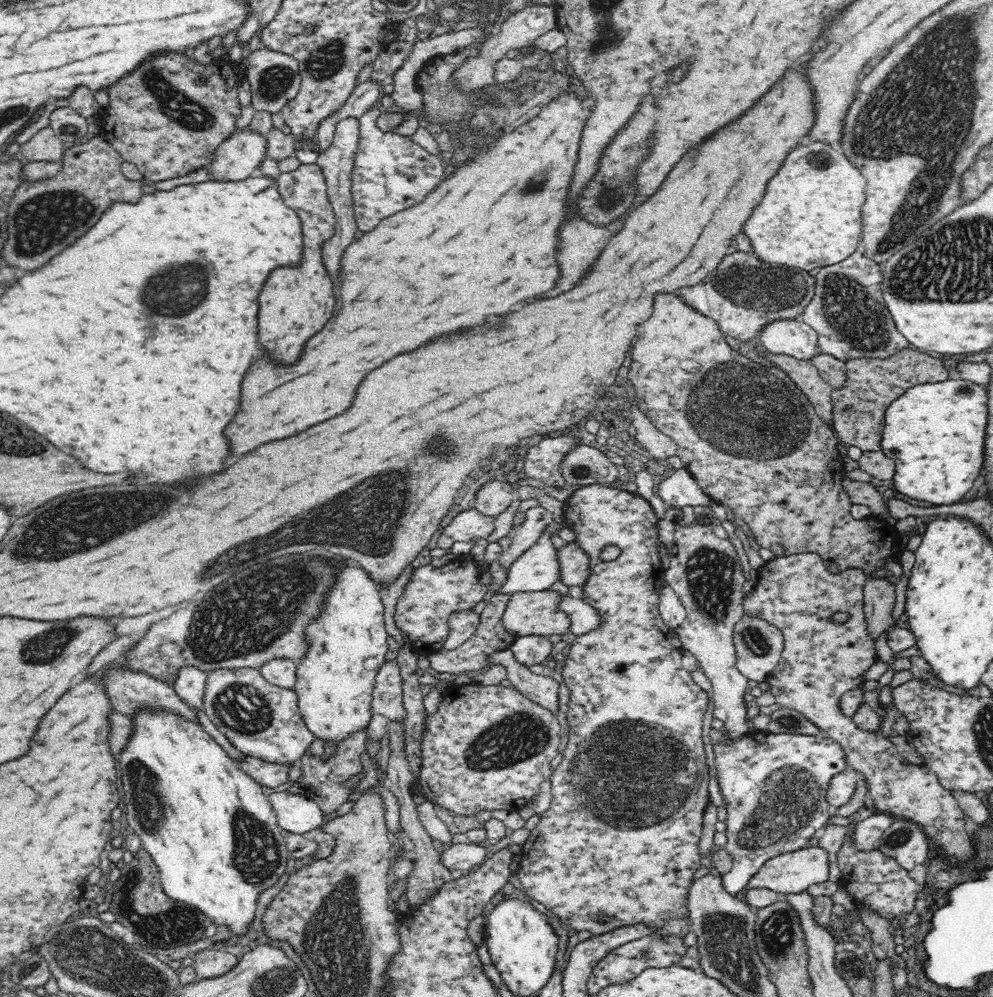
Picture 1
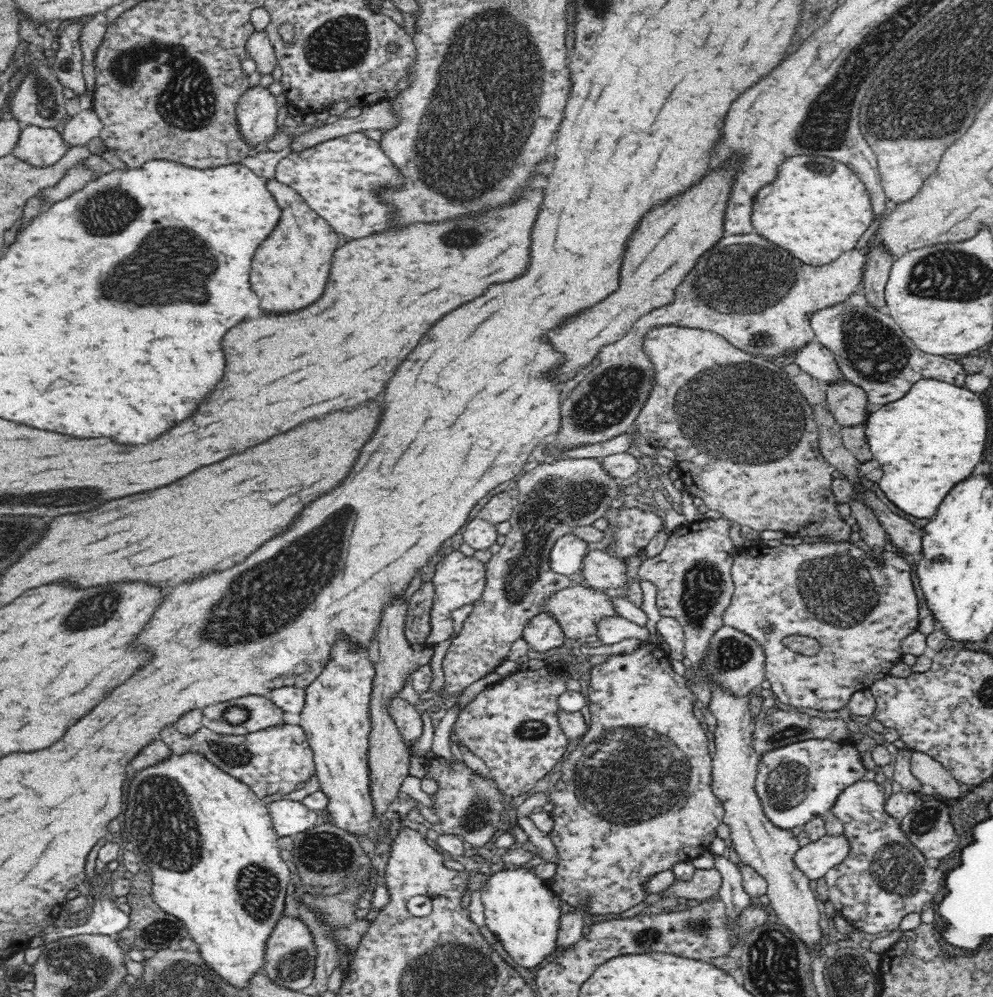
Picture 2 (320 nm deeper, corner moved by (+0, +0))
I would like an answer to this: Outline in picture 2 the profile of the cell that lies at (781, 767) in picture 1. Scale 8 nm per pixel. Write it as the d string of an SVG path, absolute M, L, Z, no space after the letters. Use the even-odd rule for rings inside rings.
M803 740L761 755L755 791L772 824L782 830L792 830L820 815L827 816L842 790L864 779L866 773L862 758L849 742Z

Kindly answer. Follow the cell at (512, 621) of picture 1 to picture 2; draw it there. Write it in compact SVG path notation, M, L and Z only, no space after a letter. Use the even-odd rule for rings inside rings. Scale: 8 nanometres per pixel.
M583 584L567 586L566 588L550 593L541 604L541 612L551 616L563 630L565 638L578 640L594 634L595 622L602 617L618 615L608 602L609 592L592 589Z

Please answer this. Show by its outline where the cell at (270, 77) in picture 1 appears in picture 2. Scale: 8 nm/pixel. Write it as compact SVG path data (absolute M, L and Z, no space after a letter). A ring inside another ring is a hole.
M254 31L246 41L246 57L252 59L257 66L258 74L272 74L278 66L278 57L274 43L270 41L265 31Z

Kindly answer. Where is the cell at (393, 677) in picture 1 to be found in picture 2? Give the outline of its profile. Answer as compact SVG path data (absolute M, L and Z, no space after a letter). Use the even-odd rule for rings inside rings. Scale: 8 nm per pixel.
M392 696L387 704L387 712L398 727L404 741L416 740L423 734L420 713L404 698Z

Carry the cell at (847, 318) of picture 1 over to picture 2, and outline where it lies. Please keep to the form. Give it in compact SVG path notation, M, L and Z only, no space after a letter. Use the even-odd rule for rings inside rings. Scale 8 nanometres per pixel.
M861 288L852 292L848 298L842 299L838 304L828 305L815 310L810 318L814 340L829 348L837 362L842 376L860 386L867 395L869 404L874 406L894 403L908 393L917 383L924 378L931 378L940 382L950 382L954 386L962 386L965 382L966 370L957 361L957 357L938 356L926 354L912 344L912 340L906 336L902 328L896 324L896 320L889 316L884 309L878 309L862 293Z

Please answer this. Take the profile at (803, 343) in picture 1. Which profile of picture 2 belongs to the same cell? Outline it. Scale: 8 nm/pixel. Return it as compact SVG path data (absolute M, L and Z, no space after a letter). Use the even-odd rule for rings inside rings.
M815 340L796 347L793 352L793 362L826 384L842 377L833 352Z

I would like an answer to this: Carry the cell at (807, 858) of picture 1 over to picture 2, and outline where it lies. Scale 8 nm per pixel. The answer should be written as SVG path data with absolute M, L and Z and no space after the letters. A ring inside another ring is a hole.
M826 835L800 847L793 861L798 871L811 880L825 879L825 875L840 864L849 853L845 836Z

